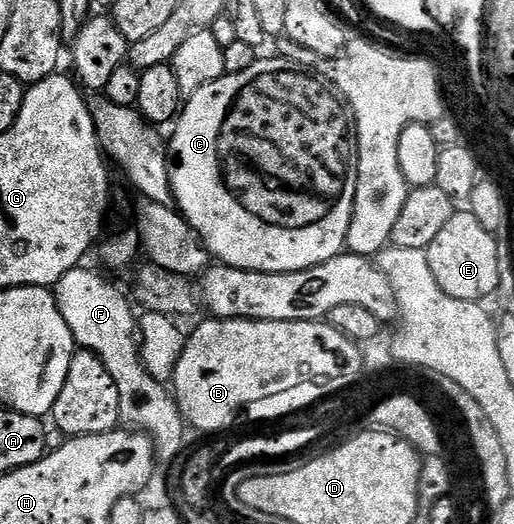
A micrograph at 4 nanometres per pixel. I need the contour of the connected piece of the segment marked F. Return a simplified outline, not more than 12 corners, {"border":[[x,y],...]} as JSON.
{"border":[[104,278],[52,287],[74,343],[119,388],[121,422],[158,463],[185,446],[170,387],[141,362],[139,318]]}

